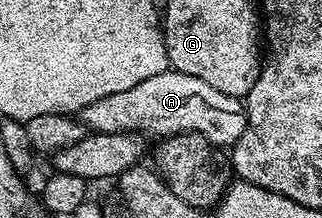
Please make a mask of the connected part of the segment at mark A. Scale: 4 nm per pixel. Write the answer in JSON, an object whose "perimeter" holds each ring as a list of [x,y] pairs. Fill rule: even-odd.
{"perimeter":[[[169,69],[158,73],[158,77],[146,77],[146,81],[138,81],[134,89],[124,89],[122,93],[112,93],[110,97],[102,97],[86,105],[78,113],[78,119],[89,132],[101,135],[106,133],[143,133],[145,136],[160,135],[159,137],[201,135],[213,147],[228,149],[234,142],[234,135],[228,132],[227,125],[220,123],[215,127],[212,123],[200,123],[200,111],[205,111],[208,115],[221,115],[222,118],[228,119],[230,126],[239,128],[242,123],[241,116],[239,119],[237,111],[231,107],[234,107],[233,100],[227,97],[218,101],[214,85],[206,85],[206,81],[198,81],[196,77]]]}

